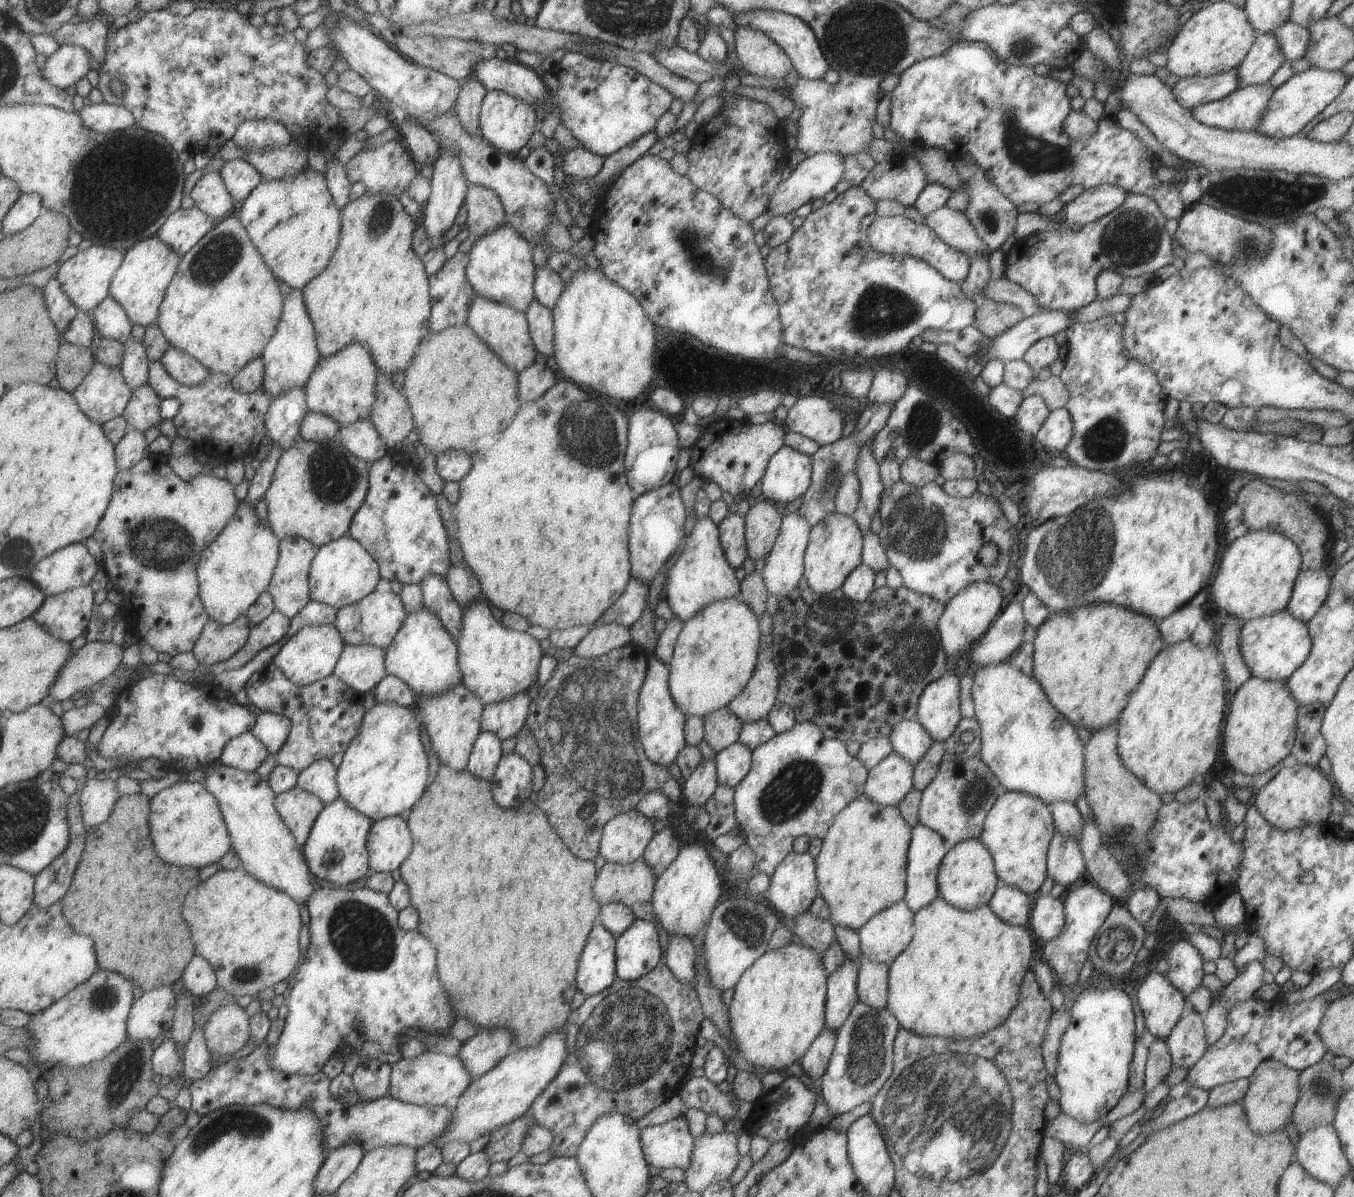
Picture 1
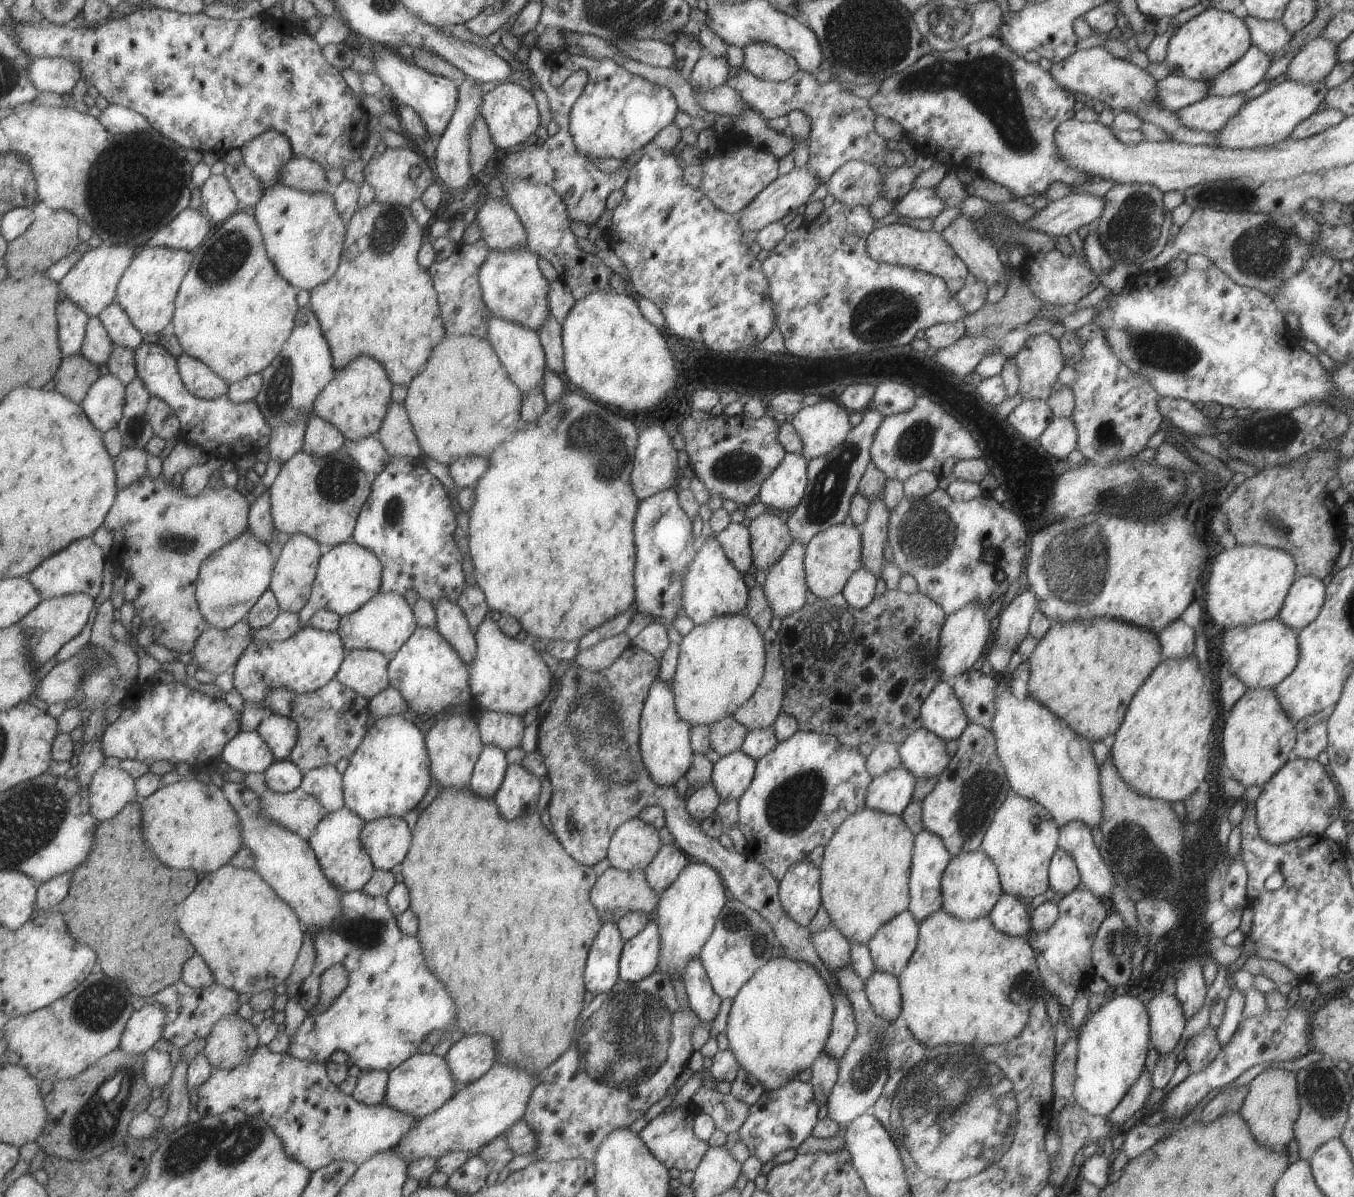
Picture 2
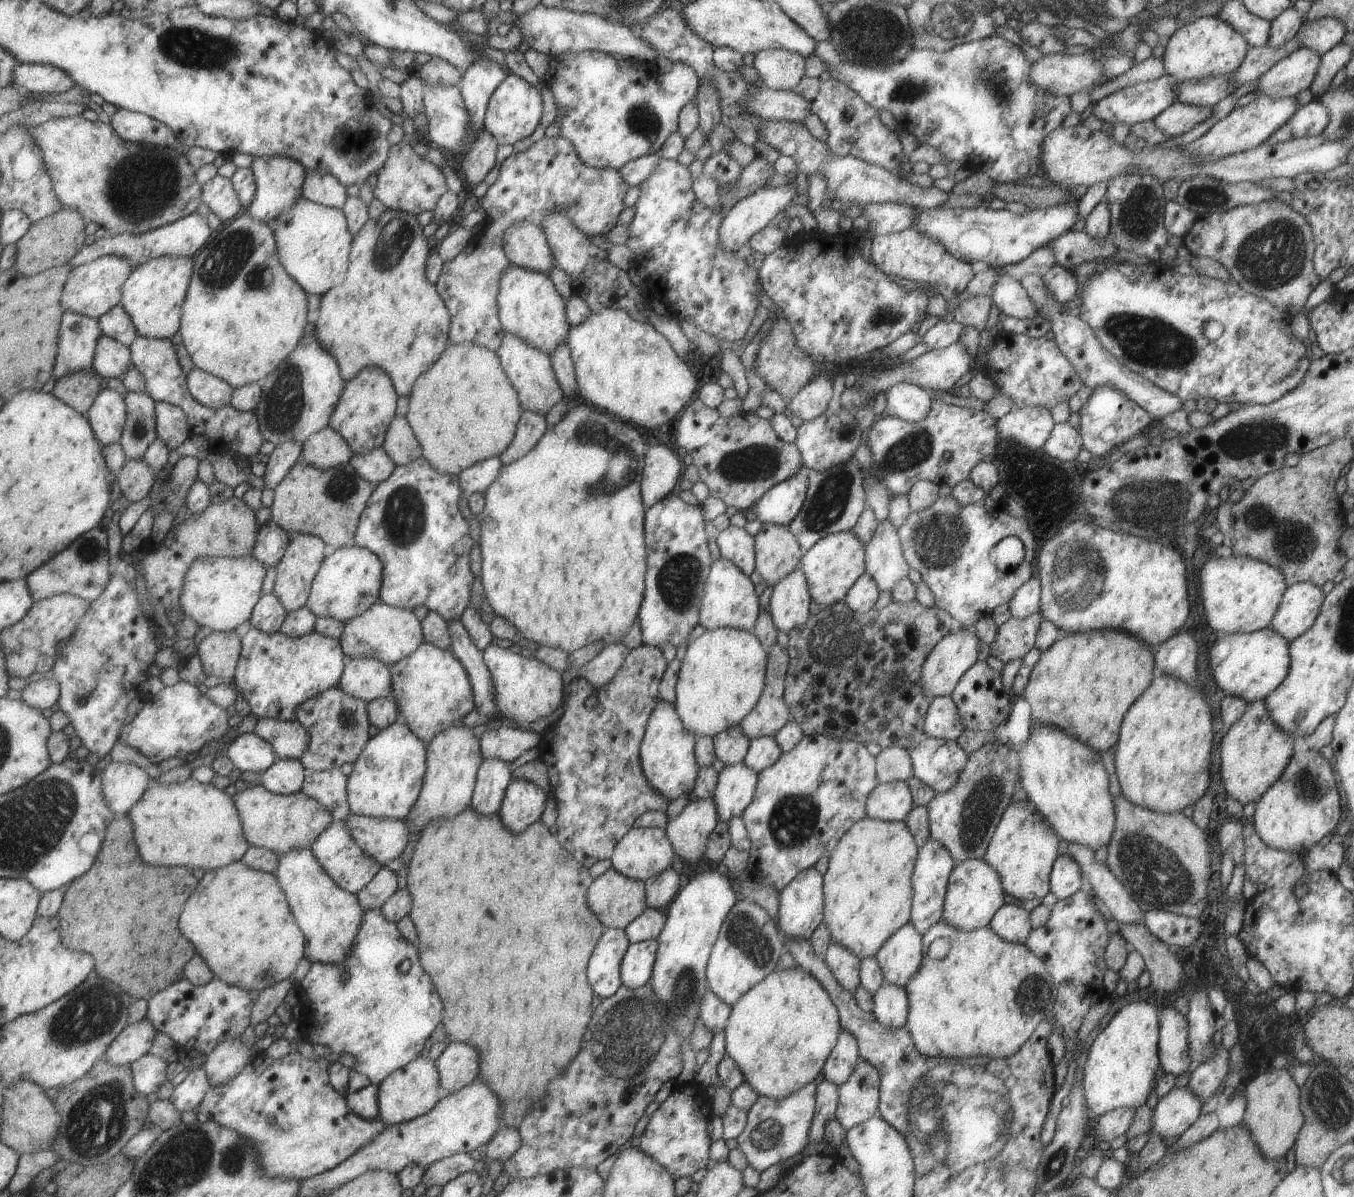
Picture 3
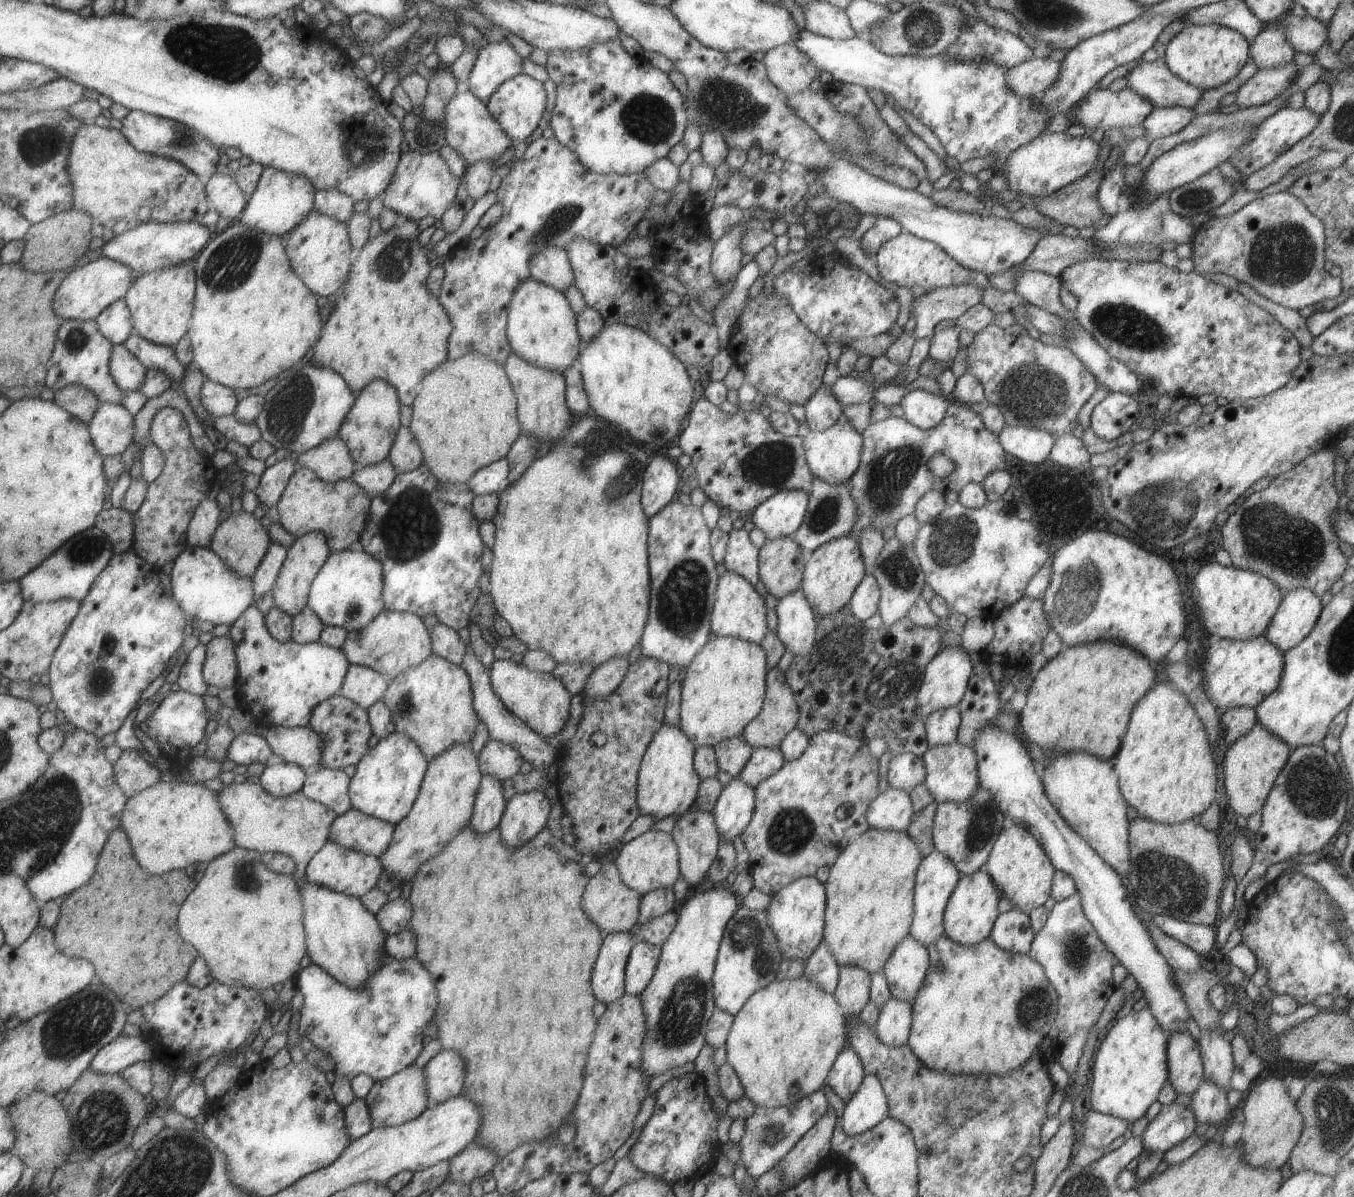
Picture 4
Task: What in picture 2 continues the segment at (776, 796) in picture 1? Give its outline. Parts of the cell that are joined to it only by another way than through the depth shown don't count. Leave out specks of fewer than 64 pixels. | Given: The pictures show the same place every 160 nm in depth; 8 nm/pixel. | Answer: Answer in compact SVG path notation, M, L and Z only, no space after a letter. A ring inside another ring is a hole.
M795 731L787 740L778 742L771 752L765 754L756 760L753 780L750 785L745 789L745 792L738 798L738 819L741 832L746 840L743 852L749 855L756 863L762 864L779 882L783 877L790 864L795 864L797 861L802 861L808 858L808 854L816 846L824 846L829 842L833 836L835 829L853 813L859 812L866 807L865 793L867 787L871 782L872 776L869 774L865 764L865 758L857 747L850 747L838 742L833 735L822 735L813 731Z

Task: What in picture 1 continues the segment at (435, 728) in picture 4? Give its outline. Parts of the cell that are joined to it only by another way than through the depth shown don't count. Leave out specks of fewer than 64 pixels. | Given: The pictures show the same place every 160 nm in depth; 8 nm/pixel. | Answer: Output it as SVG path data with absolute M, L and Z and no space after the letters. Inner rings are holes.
M422 604L415 612L406 613L401 628L398 628L392 643L385 648L385 672L387 675L393 675L402 680L416 695L441 695L462 682L457 653L454 640L443 630L437 617Z

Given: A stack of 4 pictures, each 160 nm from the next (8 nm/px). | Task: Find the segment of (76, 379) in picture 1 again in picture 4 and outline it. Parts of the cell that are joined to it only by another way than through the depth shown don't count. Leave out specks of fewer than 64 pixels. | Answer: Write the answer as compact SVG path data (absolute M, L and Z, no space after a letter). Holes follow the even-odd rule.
M69 385L63 390L55 392L57 404L65 410L73 413L73 416L80 418L85 424L93 422L100 407L100 398L86 386Z

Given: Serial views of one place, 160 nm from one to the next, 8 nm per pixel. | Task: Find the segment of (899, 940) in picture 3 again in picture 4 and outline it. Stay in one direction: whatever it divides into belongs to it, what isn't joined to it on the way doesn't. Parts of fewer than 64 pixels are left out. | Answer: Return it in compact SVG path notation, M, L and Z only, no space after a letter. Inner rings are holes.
M911 935L905 936L897 943L882 968L890 996L912 1006L929 967L930 958L926 946Z

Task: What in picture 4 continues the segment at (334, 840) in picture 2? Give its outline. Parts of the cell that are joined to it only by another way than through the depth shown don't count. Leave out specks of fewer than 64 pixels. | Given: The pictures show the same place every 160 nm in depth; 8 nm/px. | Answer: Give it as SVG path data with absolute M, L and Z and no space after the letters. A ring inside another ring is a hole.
M328 841L309 860L308 866L305 867L305 881L360 899L376 886L383 871L382 864L376 856L346 849L336 842Z

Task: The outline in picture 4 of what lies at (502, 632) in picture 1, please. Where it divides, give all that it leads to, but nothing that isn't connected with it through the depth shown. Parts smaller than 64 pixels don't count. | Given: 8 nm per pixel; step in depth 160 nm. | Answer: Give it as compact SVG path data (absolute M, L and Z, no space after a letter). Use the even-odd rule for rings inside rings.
M493 659L488 671L495 696L513 716L543 738L561 732L561 728L569 718L569 700L572 695L558 678L550 673L529 670L525 665L514 663L509 659Z

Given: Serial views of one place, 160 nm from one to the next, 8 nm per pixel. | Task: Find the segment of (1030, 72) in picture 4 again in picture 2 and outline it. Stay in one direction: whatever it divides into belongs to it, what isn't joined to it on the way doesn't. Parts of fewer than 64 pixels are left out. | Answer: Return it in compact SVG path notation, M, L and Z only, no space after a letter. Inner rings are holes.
M1101 46L1076 50L1060 63L1052 63L1048 72L1051 78L1066 91L1085 94L1087 98L1094 101L1099 100L1114 112L1132 112L1141 121L1147 121L1163 129L1173 141L1188 145L1218 146L1213 133L1188 129L1176 120L1174 113L1158 104L1156 81L1150 74L1123 59L1113 57Z

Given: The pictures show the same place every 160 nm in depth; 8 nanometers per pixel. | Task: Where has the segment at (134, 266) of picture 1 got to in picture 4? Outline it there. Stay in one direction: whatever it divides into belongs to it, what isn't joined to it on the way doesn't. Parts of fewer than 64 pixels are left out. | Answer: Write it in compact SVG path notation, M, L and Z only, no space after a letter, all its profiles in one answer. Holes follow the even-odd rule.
M192 262L138 275L127 294L135 330L158 345L174 347L190 331L198 291L197 271Z

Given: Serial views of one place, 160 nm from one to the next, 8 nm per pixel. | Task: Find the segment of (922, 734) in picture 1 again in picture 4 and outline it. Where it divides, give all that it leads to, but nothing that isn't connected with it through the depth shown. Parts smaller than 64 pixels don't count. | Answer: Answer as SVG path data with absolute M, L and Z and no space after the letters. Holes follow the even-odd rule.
M956 740L946 745L928 746L922 754L924 762L924 783L936 803L953 801L964 803L978 789L979 777L976 769L976 756L971 746L962 745Z

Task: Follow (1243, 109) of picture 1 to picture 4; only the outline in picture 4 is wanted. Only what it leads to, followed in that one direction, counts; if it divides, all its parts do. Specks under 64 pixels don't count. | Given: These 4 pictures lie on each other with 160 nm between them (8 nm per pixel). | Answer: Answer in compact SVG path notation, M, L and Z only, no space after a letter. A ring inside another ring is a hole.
M1156 107L1143 119L1142 125L1152 141L1179 132L1192 118L1189 107Z

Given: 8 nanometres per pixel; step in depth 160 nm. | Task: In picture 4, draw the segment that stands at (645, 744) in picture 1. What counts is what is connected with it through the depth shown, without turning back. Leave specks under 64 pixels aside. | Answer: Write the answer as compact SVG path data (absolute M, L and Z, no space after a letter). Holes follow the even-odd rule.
M664 722L657 729L643 753L636 776L636 805L639 815L649 815L655 821L665 816L672 816L676 820L693 807L700 783L694 769L695 749L679 726L673 727Z

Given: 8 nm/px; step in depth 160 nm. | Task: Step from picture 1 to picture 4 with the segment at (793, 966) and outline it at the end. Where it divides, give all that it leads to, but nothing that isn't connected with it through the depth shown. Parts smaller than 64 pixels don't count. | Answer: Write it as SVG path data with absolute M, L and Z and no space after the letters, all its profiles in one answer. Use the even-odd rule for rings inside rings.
M804 976L777 980L756 990L733 1016L726 1041L726 1063L735 1071L744 1096L755 1106L774 1109L792 1105L804 1096L824 1089L827 1073L838 1052L847 1046L845 1016L833 994L821 990Z

